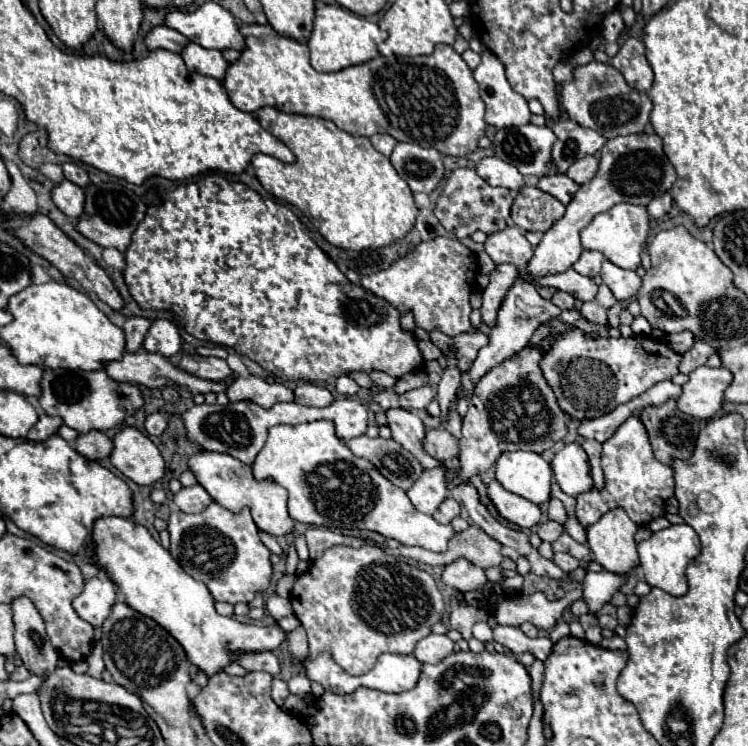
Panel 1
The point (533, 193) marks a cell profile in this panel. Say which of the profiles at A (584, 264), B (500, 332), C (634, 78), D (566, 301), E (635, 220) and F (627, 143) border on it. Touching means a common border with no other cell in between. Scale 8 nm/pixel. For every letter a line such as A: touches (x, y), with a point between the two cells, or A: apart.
A: apart
B: apart
C: apart
D: apart
E: apart
F: touches (556, 220)

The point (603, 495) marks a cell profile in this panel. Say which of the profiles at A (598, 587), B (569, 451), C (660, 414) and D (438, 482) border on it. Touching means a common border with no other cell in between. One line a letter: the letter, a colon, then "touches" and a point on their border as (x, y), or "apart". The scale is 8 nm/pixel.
A: apart
B: touches (584, 492)
C: touches (651, 445)
D: apart

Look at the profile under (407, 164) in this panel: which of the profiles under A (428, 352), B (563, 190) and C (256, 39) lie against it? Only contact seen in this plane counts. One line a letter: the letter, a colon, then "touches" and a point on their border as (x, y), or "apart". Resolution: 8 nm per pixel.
A: apart
B: apart
C: touches (422, 145)

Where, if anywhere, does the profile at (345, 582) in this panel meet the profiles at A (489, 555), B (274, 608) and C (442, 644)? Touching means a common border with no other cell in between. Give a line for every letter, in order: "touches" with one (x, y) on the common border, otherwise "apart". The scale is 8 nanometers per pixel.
A: touches (404, 558)
B: touches (291, 605)
C: touches (418, 641)

